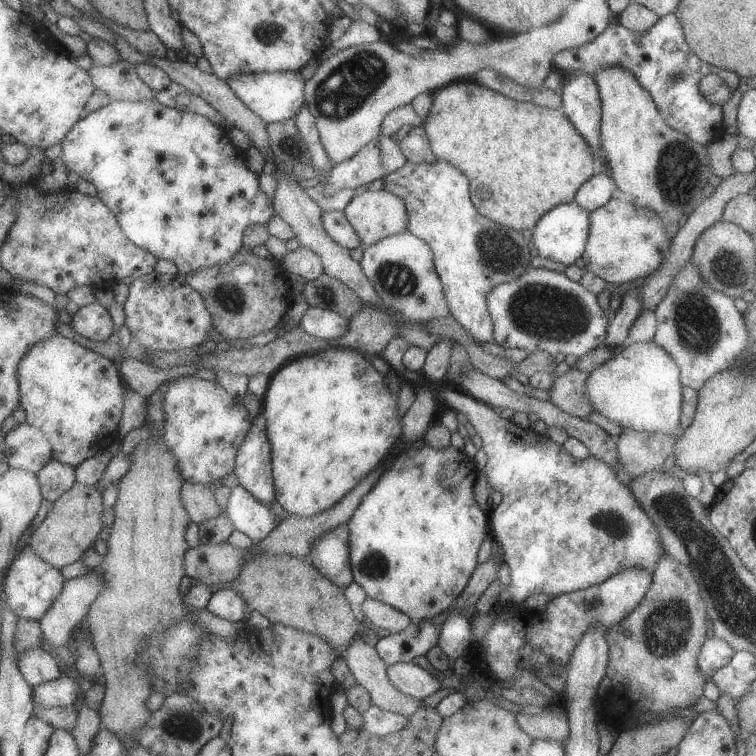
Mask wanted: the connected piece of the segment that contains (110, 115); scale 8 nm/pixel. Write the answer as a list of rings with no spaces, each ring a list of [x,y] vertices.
[[[156,98],[144,101],[114,100],[105,108],[86,115],[71,129],[62,142],[61,157],[69,171],[95,184],[98,188],[98,197],[115,213],[119,224],[122,224],[123,230],[135,244],[152,252],[158,260],[173,260],[179,266],[181,275],[188,275],[190,272],[215,265],[229,264],[245,246],[244,237],[247,228],[255,224],[269,224],[269,220],[276,214],[274,198],[263,192],[260,176],[251,170],[246,151],[233,144],[226,128],[213,124],[213,121],[206,116],[165,106]]]

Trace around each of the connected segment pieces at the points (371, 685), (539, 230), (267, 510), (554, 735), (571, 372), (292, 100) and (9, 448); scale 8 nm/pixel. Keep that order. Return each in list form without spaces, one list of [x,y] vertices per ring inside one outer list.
[[[363,636],[353,638],[351,644],[345,648],[341,658],[348,666],[349,672],[354,676],[356,684],[362,686],[368,693],[369,702],[370,704],[373,704],[373,706],[377,706],[377,708],[384,711],[407,717],[411,716],[411,714],[421,706],[421,700],[411,698],[411,696],[407,696],[403,694],[403,692],[399,692],[399,690],[389,682],[389,679],[386,676],[385,664],[381,662],[379,655],[375,652],[374,646],[371,646],[369,642],[365,642]]]
[[[575,202],[558,204],[547,210],[531,228],[532,234],[530,238],[531,247],[534,254],[541,256],[553,262],[561,262],[565,267],[573,265],[583,254],[585,248],[585,240],[589,234],[589,212],[579,208]]]
[[[241,484],[232,488],[226,512],[231,516],[235,529],[246,534],[253,543],[263,542],[277,530],[280,523],[272,506],[257,500]]]
[[[542,707],[537,715],[517,712],[517,726],[532,740],[555,740],[564,745],[569,734],[566,712],[557,707]]]
[[[569,368],[558,377],[554,377],[548,392],[547,400],[567,414],[577,418],[587,418],[593,411],[591,402],[585,396],[586,372]]]
[[[300,71],[235,74],[235,76],[227,78],[227,84],[267,124],[295,119],[306,104],[306,81]]]
[[[27,422],[6,434],[4,451],[13,469],[34,473],[43,470],[54,458],[53,445],[46,433]]]

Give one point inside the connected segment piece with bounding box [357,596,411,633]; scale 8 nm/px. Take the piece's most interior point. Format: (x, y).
(380, 614)

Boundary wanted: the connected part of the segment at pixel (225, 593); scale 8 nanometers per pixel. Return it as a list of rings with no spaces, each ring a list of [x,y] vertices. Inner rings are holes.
[[[230,587],[214,593],[207,608],[221,618],[238,623],[247,618],[249,606],[245,598]]]

